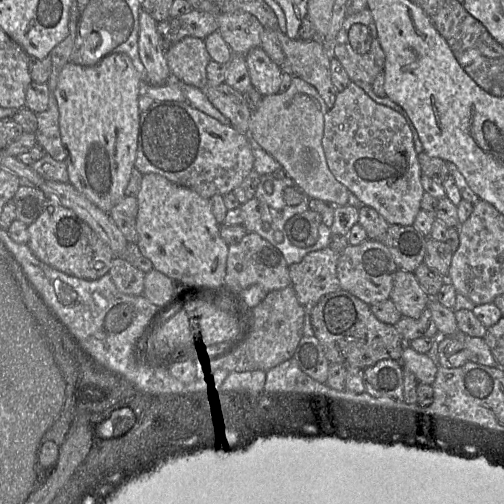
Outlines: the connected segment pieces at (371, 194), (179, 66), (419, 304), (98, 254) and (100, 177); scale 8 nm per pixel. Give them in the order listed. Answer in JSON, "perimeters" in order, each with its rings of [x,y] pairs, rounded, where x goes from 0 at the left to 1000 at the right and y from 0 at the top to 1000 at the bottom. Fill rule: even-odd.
{"perimeters":[[[[696,161],[687,177],[671,183],[661,212],[645,226],[639,288],[661,347],[722,407],[742,413],[774,446],[813,448],[821,442],[835,417],[835,397],[843,377],[835,365],[837,339],[819,266],[796,224],[744,202],[718,175]],[[782,327],[796,329],[802,339],[784,343]]],[[[367,73],[329,101],[329,115],[341,149],[407,181],[413,171],[409,135],[419,113],[405,77]]],[[[790,534],[782,544],[774,593],[798,627],[831,631],[853,589],[831,563],[821,540]]],[[[91,395],[77,431],[56,448],[56,488],[89,524],[135,546],[192,556],[216,540],[226,504],[218,490],[145,417]]],[[[220,105],[181,131],[137,121],[123,135],[107,179],[119,224],[121,278],[135,298],[129,321],[137,361],[212,425],[248,389],[250,371],[268,331],[280,226],[274,196],[284,183],[284,167],[286,159],[252,107]]]]}

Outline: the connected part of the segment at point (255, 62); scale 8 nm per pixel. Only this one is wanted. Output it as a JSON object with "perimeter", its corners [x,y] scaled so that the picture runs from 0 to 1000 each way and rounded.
{"perimeter":[[[520,93],[496,99],[486,109],[502,173],[522,190],[556,185],[560,137],[538,119]]]}

